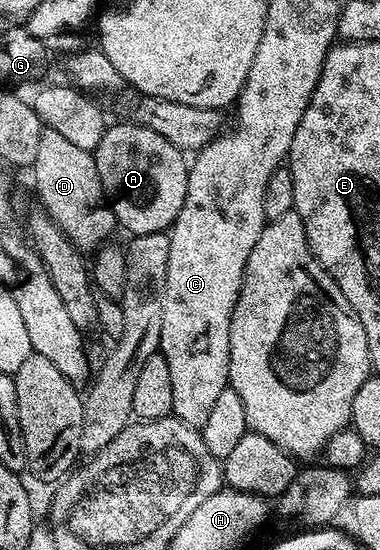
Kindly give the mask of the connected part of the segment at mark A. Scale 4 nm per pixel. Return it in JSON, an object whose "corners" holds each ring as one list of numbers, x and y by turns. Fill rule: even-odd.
{"corners":[[117,123,106,128,95,152,103,187,122,228,135,237,144,232,158,236,163,221,177,221,182,213,189,190,189,167,185,165,184,153,171,144,160,129,141,124]]}

